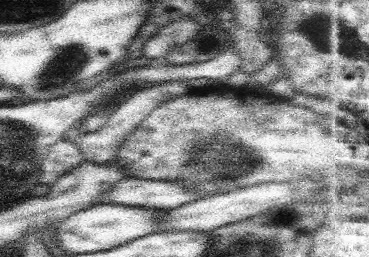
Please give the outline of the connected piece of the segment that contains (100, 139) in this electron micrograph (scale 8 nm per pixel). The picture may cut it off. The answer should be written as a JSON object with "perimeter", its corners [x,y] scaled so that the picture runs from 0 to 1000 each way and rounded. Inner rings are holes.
{"perimeter":[[[472,315],[436,319],[409,339],[377,346],[363,362],[355,358],[355,370],[333,385],[322,401],[320,420],[304,432],[274,498],[266,498],[257,514],[228,514],[214,529],[206,553],[214,588],[220,588],[225,626],[276,642],[306,623],[317,580],[322,580],[322,560],[333,556],[339,533],[355,521],[388,475],[388,463],[401,447],[404,432],[434,412],[439,397],[463,389],[496,358],[507,362],[512,354],[499,315]]]}

